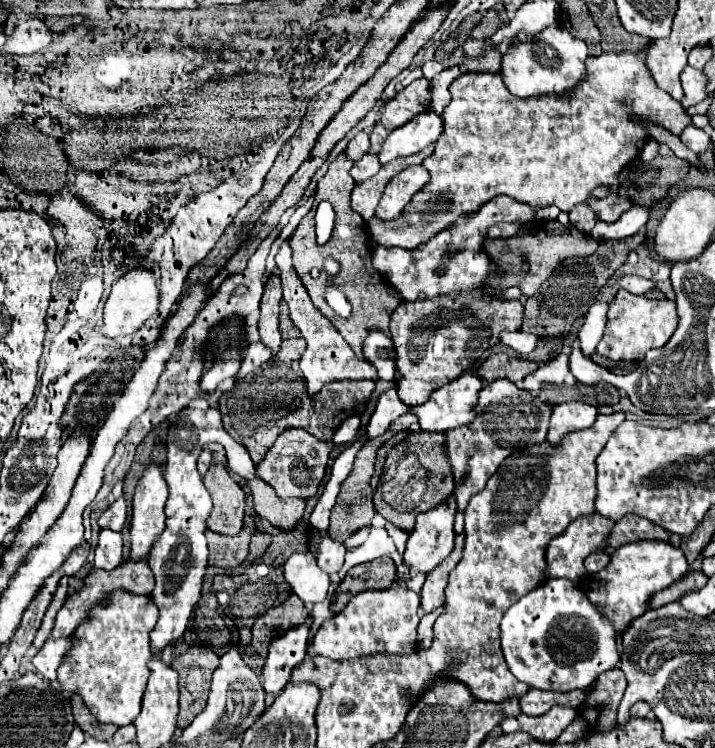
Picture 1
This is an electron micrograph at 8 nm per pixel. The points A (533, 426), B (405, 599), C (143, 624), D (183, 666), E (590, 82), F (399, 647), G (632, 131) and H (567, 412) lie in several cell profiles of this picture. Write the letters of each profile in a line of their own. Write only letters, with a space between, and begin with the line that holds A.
A
B F
C
D
E G
H

